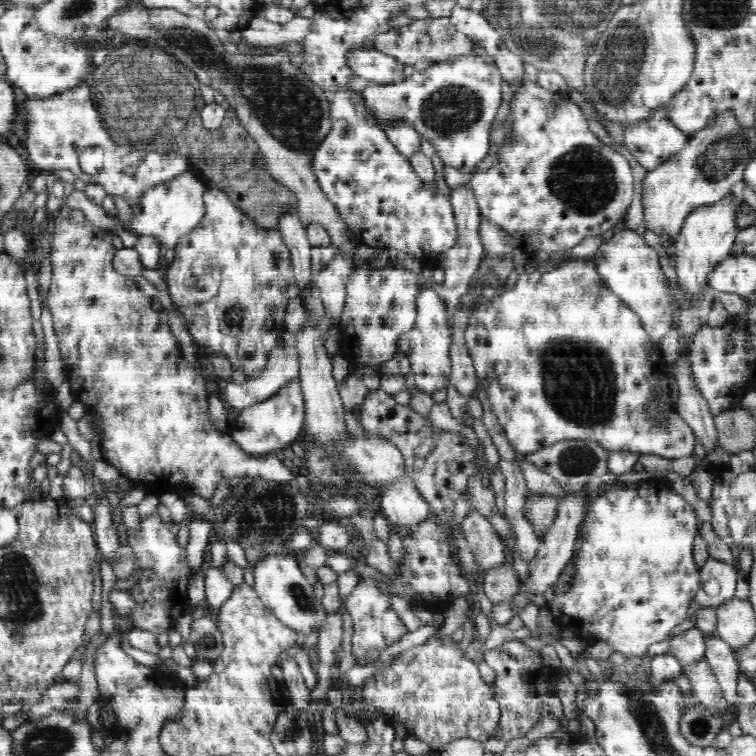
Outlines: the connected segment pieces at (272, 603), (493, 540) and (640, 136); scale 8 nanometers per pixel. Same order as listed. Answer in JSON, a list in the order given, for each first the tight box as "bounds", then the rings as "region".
[{"bounds":[253,552,328,636],"region":[[[276,552],[258,561],[253,568],[254,590],[260,600],[282,621],[293,628],[298,636],[308,636],[313,632],[322,633],[322,626],[328,618],[328,612],[320,601],[316,600],[314,587],[302,573],[294,552]]]},{"bounds":[460,509,505,571],"region":[[[472,509],[460,524],[469,550],[485,571],[505,565],[505,550],[492,524],[476,509]]]},{"bounds":[623,106,688,172],"region":[[[666,106],[658,108],[648,120],[623,126],[623,130],[626,148],[647,172],[680,154],[688,140],[688,134],[667,119]]]}]

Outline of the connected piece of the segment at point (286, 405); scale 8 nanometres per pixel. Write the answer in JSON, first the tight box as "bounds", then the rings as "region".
{"bounds":[227,377,304,457],"region":[[[296,377],[285,384],[275,395],[262,402],[243,408],[234,423],[227,429],[229,436],[244,450],[254,457],[266,456],[296,443],[296,438],[304,426],[304,397],[300,388],[300,379]]]}

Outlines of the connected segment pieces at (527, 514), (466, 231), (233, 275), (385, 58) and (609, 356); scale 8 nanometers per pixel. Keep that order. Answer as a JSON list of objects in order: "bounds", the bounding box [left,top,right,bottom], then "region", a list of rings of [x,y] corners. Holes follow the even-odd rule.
[{"bounds":[523,492,559,540],"region":[[[526,492],[524,498],[523,515],[532,525],[534,533],[540,540],[554,522],[557,513],[559,498],[550,494]]]},{"bounds":[432,184,485,324],"region":[[[470,184],[458,189],[452,189],[451,204],[456,219],[456,227],[458,227],[458,242],[448,251],[441,252],[436,260],[440,263],[440,268],[444,269],[445,278],[442,283],[436,283],[432,288],[436,290],[438,297],[444,301],[446,305],[446,313],[448,320],[452,324],[454,315],[461,304],[462,296],[466,295],[469,290],[470,279],[478,270],[482,258],[485,258],[485,250],[481,242],[480,226],[483,222],[480,209],[478,207],[474,191],[470,188]]]},{"bounds":[165,188,300,378],"region":[[[218,188],[207,189],[203,195],[205,216],[192,232],[186,234],[175,248],[175,257],[165,276],[169,296],[182,315],[191,338],[198,346],[226,355],[234,370],[242,370],[246,378],[261,375],[270,351],[285,333],[284,317],[288,302],[300,298],[291,254],[276,229],[260,229],[227,195]],[[192,252],[210,256],[220,270],[222,282],[214,298],[204,304],[190,302],[190,288],[184,284],[186,268],[190,268]]]},{"bounds":[348,48,405,83],"region":[[[375,48],[352,50],[348,56],[348,67],[352,67],[354,76],[365,78],[367,82],[394,83],[405,78],[404,65]]]},{"bounds":[465,257,697,459],"region":[[[592,257],[585,259],[571,258],[561,261],[557,268],[550,268],[544,274],[535,270],[533,273],[519,274],[515,284],[510,280],[497,281],[497,277],[490,275],[492,290],[489,295],[477,299],[476,310],[469,316],[469,323],[465,328],[466,348],[473,360],[473,367],[477,376],[478,390],[486,392],[492,412],[497,416],[500,425],[504,427],[507,440],[518,452],[536,452],[562,440],[590,440],[609,451],[639,452],[644,454],[658,454],[667,459],[684,458],[695,454],[697,446],[696,436],[688,423],[677,413],[664,416],[664,422],[651,420],[645,413],[647,404],[652,400],[651,387],[655,384],[657,375],[665,372],[665,362],[661,358],[660,350],[650,340],[649,334],[642,326],[640,317],[632,311],[614,292],[604,284]]]}]

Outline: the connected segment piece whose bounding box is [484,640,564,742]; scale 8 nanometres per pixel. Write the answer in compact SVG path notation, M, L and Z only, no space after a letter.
M510 640L486 652L484 659L484 664L492 667L496 673L496 682L492 685L492 689L494 699L501 709L498 729L493 736L507 742L525 736L528 730L539 722L544 702L548 704L550 713L557 721L563 716L563 707L558 696L553 696L550 692L540 696L540 692L536 691L540 677L549 677L552 674L551 670L543 664L540 652L531 650L520 640Z

